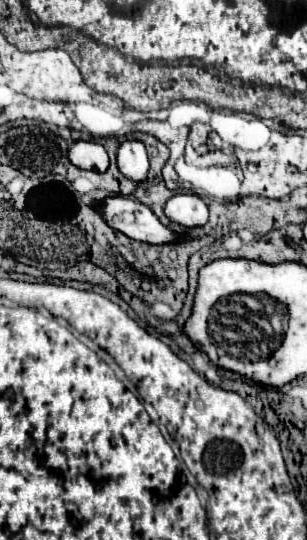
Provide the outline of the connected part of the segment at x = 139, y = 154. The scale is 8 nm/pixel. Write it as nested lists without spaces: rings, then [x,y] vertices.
[[[126,140],[120,144],[118,148],[118,154],[116,154],[116,160],[118,160],[118,168],[120,172],[134,180],[134,182],[142,182],[146,180],[146,174],[148,174],[148,156],[146,156],[146,148],[140,140]]]

